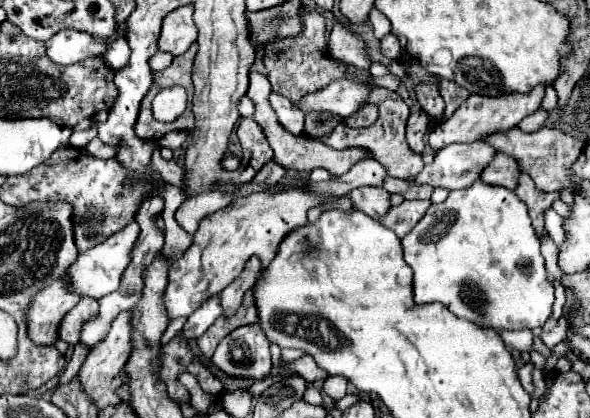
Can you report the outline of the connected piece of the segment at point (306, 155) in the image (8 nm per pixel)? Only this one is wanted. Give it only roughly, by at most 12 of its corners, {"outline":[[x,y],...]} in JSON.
{"outline":[[250,73],[248,97],[274,159],[286,169],[310,173],[324,167],[344,175],[370,153],[336,151],[288,133],[268,103],[266,75]]}

